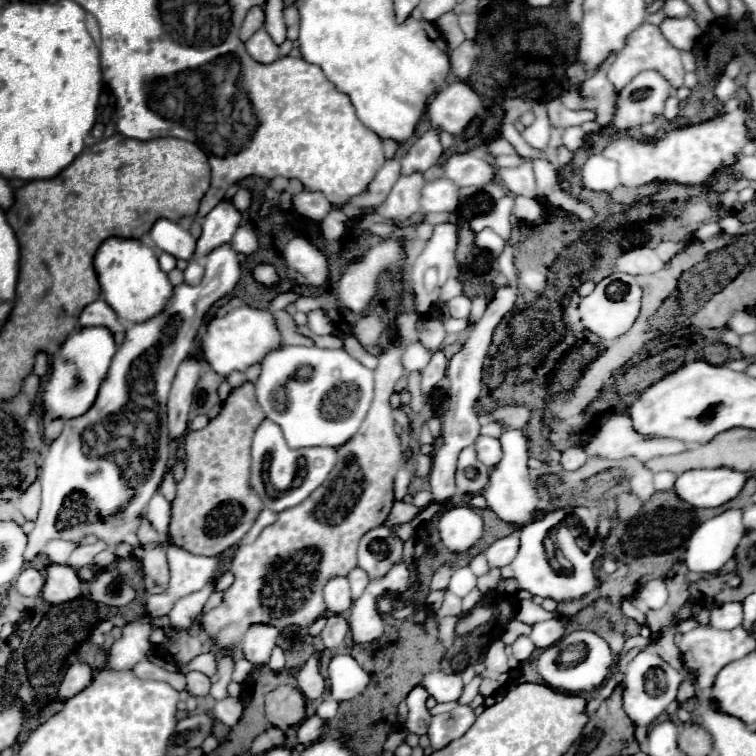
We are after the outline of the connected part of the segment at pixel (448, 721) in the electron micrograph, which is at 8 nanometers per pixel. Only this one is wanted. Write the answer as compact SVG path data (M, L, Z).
M458 705L448 713L432 717L432 723L428 727L432 751L440 751L454 739L462 737L474 721L476 721L474 709L470 709L468 705Z

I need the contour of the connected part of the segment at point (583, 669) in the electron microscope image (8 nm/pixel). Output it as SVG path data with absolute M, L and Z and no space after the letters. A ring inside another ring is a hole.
M572 631L552 647L542 651L542 655L538 657L538 673L550 687L558 691L580 693L598 687L608 675L610 663L612 663L612 653L602 637L598 637L592 631Z

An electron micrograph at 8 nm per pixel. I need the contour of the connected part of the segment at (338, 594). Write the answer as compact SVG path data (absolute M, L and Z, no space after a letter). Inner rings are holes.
M334 577L324 587L324 601L330 613L340 615L350 609L352 597L350 597L350 583L346 577Z

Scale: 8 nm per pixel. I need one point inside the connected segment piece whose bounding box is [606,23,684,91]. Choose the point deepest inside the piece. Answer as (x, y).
(646, 48)

